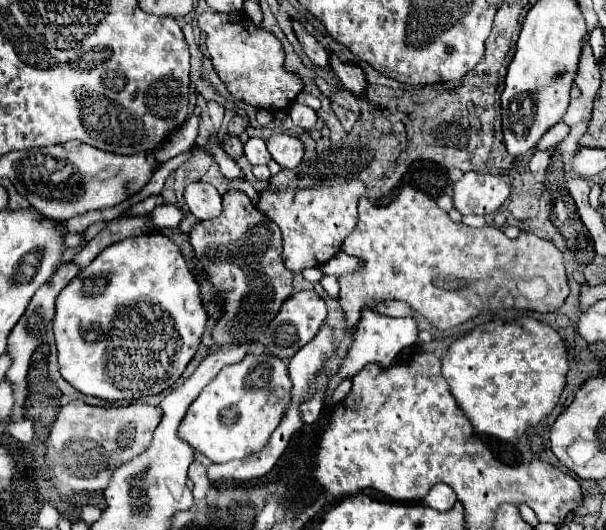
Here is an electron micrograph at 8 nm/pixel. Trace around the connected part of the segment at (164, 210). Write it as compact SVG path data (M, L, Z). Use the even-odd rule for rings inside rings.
M164 203L161 207L156 207L152 213L148 213L152 227L162 229L162 227L176 227L182 221L182 211L172 205Z

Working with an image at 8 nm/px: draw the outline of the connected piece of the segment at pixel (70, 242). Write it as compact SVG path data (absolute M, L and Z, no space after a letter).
M85 232L82 233L74 233L74 234L68 234L66 235L66 239L65 239L65 245L66 245L66 249L67 250L75 250L75 255L76 253L78 253L81 249L81 247L83 247L84 245L84 234Z

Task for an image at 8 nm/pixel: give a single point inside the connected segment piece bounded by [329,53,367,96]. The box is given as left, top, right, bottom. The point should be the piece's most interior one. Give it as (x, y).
(352, 76)

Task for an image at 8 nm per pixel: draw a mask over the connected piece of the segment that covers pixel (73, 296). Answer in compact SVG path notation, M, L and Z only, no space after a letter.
M158 231L124 239L106 247L56 299L54 335L60 373L80 393L108 401L136 401L156 395L170 389L182 375L200 345L204 325L206 311L202 307L198 283L188 271L180 249Z

